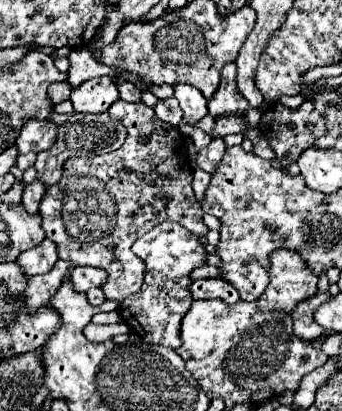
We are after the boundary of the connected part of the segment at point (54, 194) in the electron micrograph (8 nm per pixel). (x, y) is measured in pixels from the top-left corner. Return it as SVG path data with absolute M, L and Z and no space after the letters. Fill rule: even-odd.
M115 101L111 107L111 117L121 121L127 129L125 143L111 155L99 155L99 157L79 157L65 161L63 177L57 185L49 187L43 203L39 207L39 213L43 217L43 231L47 239L51 239L57 245L57 255L63 261L71 261L75 265L95 265L103 271L107 271L107 281L101 285L107 299L123 301L125 295L133 295L141 289L143 277L145 277L145 263L133 255L131 245L143 237L151 227L159 225L161 221L167 221L173 217L179 225L185 225L187 231L193 235L205 235L209 229L203 223L203 211L201 203L197 201L191 181L193 181L193 167L187 155L185 137L179 133L177 127L161 121L155 117L153 109L137 103L127 101ZM139 137L147 137L147 143L139 143Z

